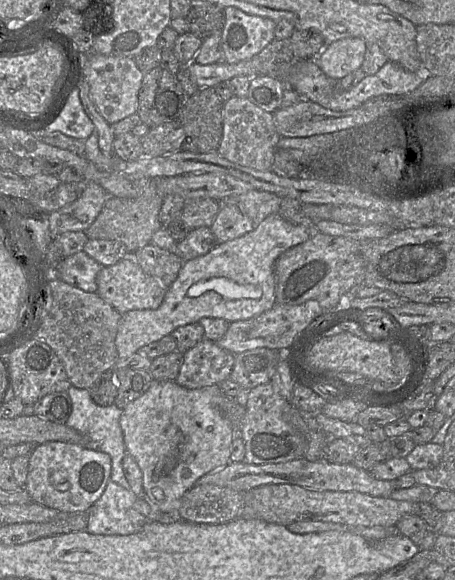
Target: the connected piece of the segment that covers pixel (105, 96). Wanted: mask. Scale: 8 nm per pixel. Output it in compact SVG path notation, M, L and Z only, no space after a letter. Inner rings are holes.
M101 54L83 55L85 65L83 75L89 84L90 96L101 116L110 124L115 124L138 111L138 97L145 73L142 72L134 57L105 56Z

